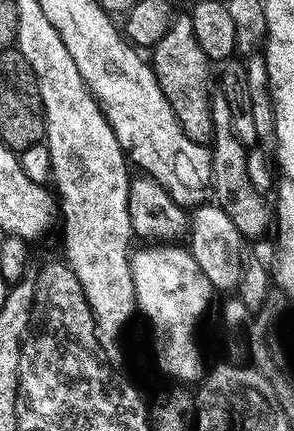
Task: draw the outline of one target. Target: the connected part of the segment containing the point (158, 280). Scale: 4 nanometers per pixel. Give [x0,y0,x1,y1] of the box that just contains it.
[130,244,215,338]

